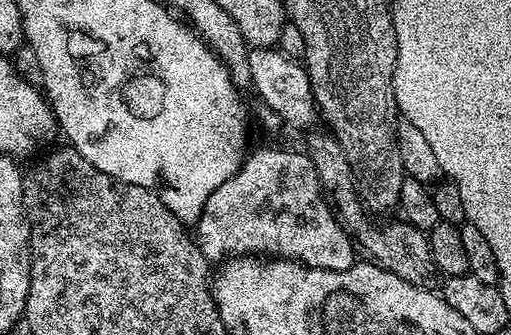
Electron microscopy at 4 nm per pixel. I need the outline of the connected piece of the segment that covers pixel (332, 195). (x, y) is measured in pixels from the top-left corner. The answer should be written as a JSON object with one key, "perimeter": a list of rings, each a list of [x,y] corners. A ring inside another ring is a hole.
{"perimeter":[[[331,132],[307,134],[308,146],[306,152],[312,161],[313,167],[320,180],[320,186],[324,188],[324,195],[328,198],[329,205],[334,207],[334,212],[341,225],[348,230],[354,238],[355,244],[361,250],[369,253],[371,260],[382,266],[386,271],[398,275],[398,279],[406,279],[411,285],[427,286],[432,276],[437,276],[438,270],[432,252],[428,246],[428,233],[423,229],[415,229],[403,219],[388,221],[385,225],[375,225],[373,218],[366,212],[358,190],[351,174],[352,168],[342,151],[342,147],[336,142]]]}

